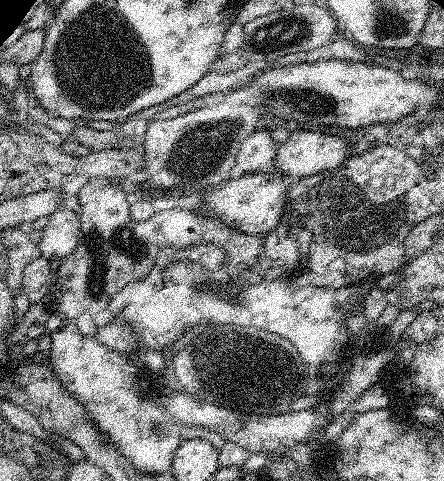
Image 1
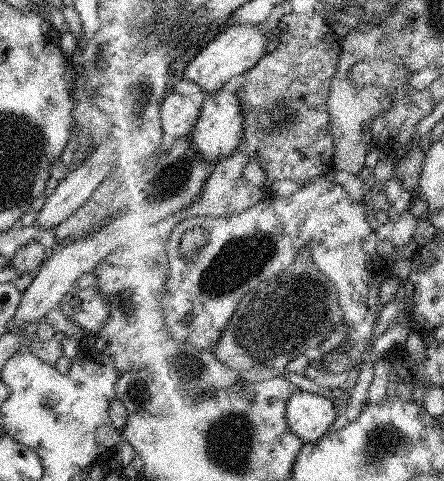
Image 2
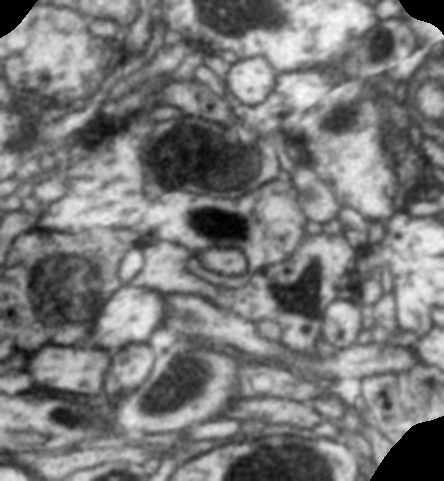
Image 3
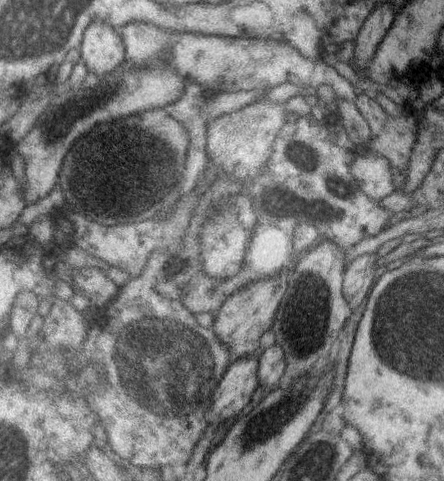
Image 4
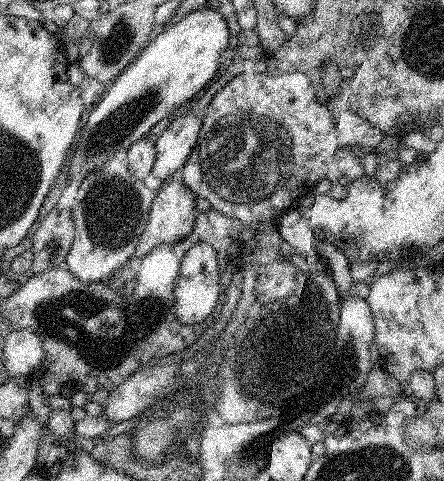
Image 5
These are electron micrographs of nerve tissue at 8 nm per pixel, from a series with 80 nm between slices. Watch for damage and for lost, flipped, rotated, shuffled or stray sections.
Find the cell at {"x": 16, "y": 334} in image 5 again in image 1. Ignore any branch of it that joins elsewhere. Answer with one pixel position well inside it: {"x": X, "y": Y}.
{"x": 61, "y": 235}

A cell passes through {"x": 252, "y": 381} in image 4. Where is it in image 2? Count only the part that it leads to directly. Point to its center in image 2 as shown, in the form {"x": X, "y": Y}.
{"x": 236, "y": 51}

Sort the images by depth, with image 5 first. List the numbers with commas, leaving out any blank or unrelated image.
5, 4, 1, 3, 2

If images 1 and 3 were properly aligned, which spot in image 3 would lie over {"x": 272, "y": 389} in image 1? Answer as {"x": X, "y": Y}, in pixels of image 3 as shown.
{"x": 175, "y": 140}

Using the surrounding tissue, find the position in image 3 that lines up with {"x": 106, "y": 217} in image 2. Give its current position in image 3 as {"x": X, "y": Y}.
{"x": 255, "y": 368}

